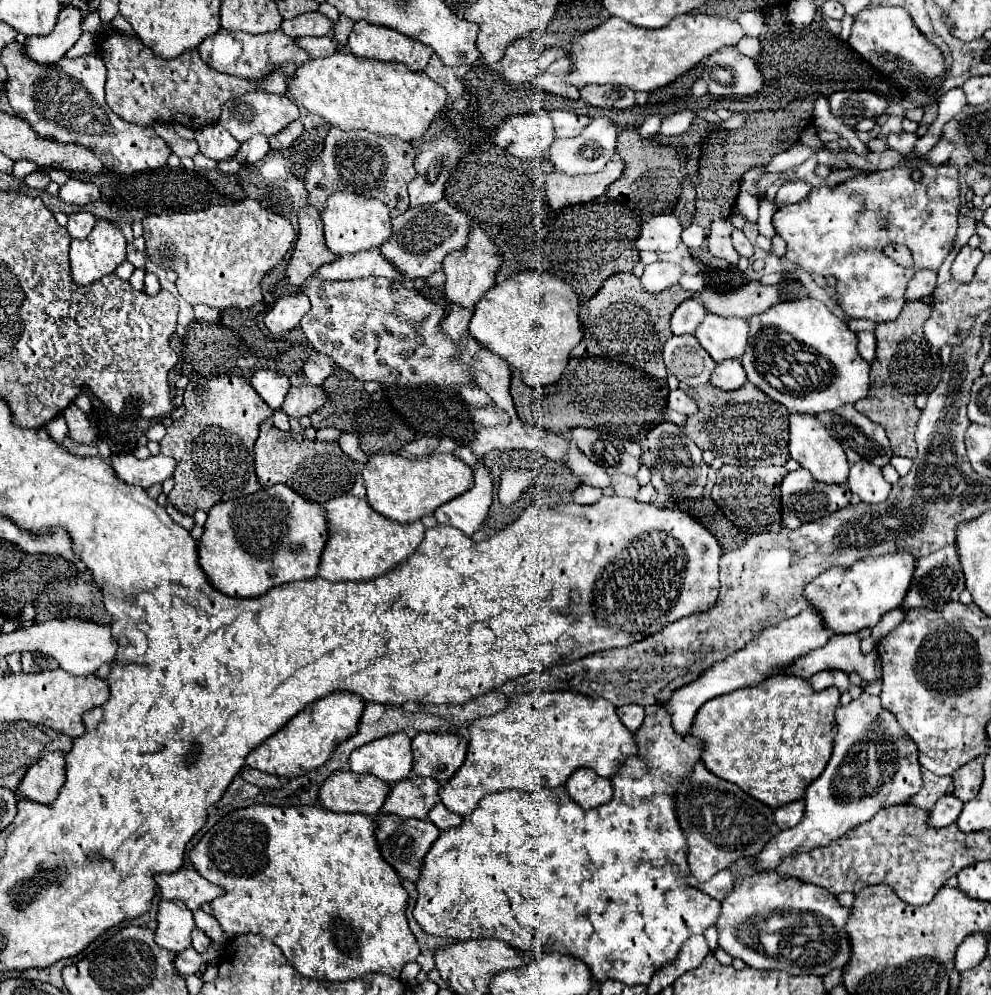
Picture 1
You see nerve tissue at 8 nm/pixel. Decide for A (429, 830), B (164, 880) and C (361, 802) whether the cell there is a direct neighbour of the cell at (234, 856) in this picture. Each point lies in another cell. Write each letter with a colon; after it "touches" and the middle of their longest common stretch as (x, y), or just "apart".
A: touches (381, 852)
B: touches (211, 883)
C: touches (344, 812)

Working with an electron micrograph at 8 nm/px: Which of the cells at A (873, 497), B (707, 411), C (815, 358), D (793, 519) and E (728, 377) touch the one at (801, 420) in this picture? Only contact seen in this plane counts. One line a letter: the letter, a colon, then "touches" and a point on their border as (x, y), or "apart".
A: touches (848, 473)
B: touches (788, 436)
C: touches (803, 412)
D: touches (821, 481)
E: apart

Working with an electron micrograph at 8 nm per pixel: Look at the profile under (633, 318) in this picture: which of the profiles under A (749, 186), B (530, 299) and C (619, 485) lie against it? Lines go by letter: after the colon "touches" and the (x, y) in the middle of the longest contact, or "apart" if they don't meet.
A: apart
B: touches (582, 332)
C: apart

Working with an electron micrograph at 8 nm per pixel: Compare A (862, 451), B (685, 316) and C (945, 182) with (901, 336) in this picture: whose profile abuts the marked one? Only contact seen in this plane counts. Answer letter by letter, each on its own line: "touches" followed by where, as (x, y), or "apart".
A: touches (877, 423)
B: apart
C: touches (896, 317)

